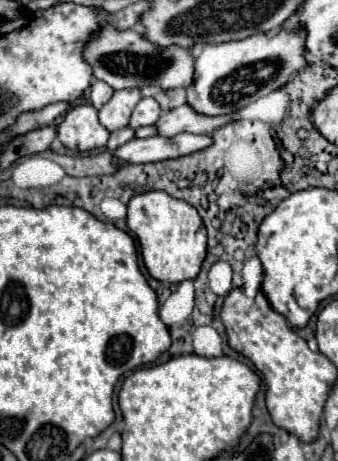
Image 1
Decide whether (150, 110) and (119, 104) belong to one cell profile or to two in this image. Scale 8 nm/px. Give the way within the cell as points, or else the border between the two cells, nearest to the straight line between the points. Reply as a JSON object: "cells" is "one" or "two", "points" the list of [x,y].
{"cells":"two","points":[[128,127],[129,116],[132,115],[133,108],[136,107],[136,105],[140,102],[140,99],[142,99],[144,94]]}

